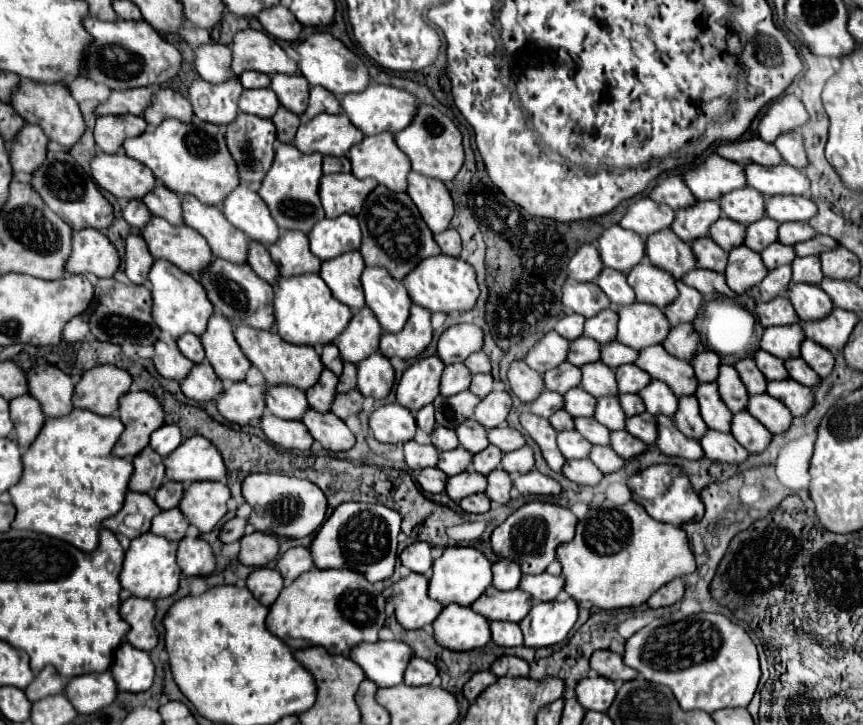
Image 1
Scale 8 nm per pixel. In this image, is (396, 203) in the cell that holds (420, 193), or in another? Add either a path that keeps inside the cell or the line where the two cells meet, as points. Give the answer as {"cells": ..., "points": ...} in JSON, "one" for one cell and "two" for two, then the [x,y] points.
{"cells":"two","points":[[406,193],[413,200],[415,206],[417,206],[425,224],[427,224],[429,230],[434,235]]}

